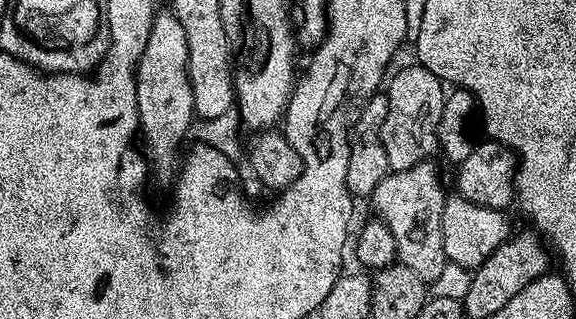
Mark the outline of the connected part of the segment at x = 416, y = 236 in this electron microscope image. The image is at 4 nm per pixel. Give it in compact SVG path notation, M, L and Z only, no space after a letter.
M432 160L419 162L409 170L390 172L370 196L370 203L380 213L377 214L379 221L387 224L390 232L394 232L399 265L410 268L410 272L418 272L426 284L438 281L444 274L444 266L449 265L446 252L443 251L442 236L446 193L434 163Z

